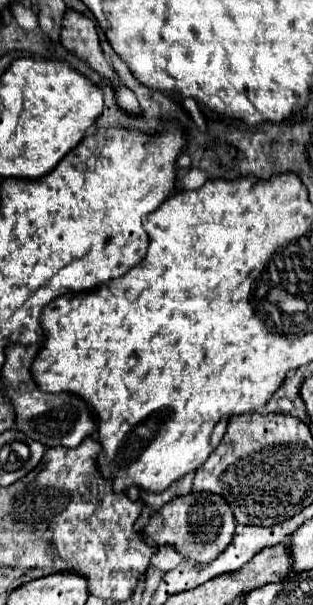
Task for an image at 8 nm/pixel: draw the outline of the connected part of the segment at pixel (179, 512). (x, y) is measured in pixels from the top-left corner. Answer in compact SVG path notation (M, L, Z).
M191 492L161 506L143 528L149 542L157 546L171 544L179 554L199 564L213 562L231 542L235 534L235 518L227 502L211 492Z

